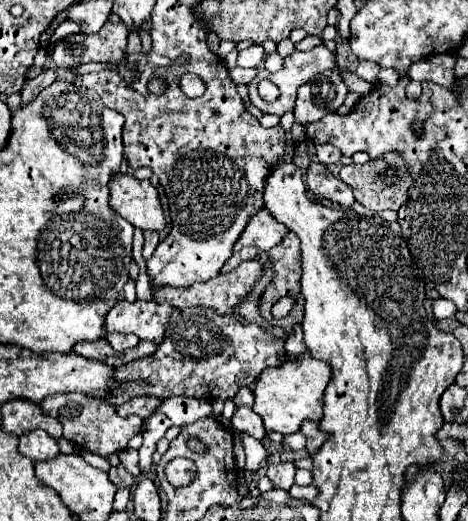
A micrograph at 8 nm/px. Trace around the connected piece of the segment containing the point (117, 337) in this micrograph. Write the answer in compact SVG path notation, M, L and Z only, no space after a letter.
M107 334L107 342L117 350L117 352L125 352L131 350L139 344L139 338L133 334Z

